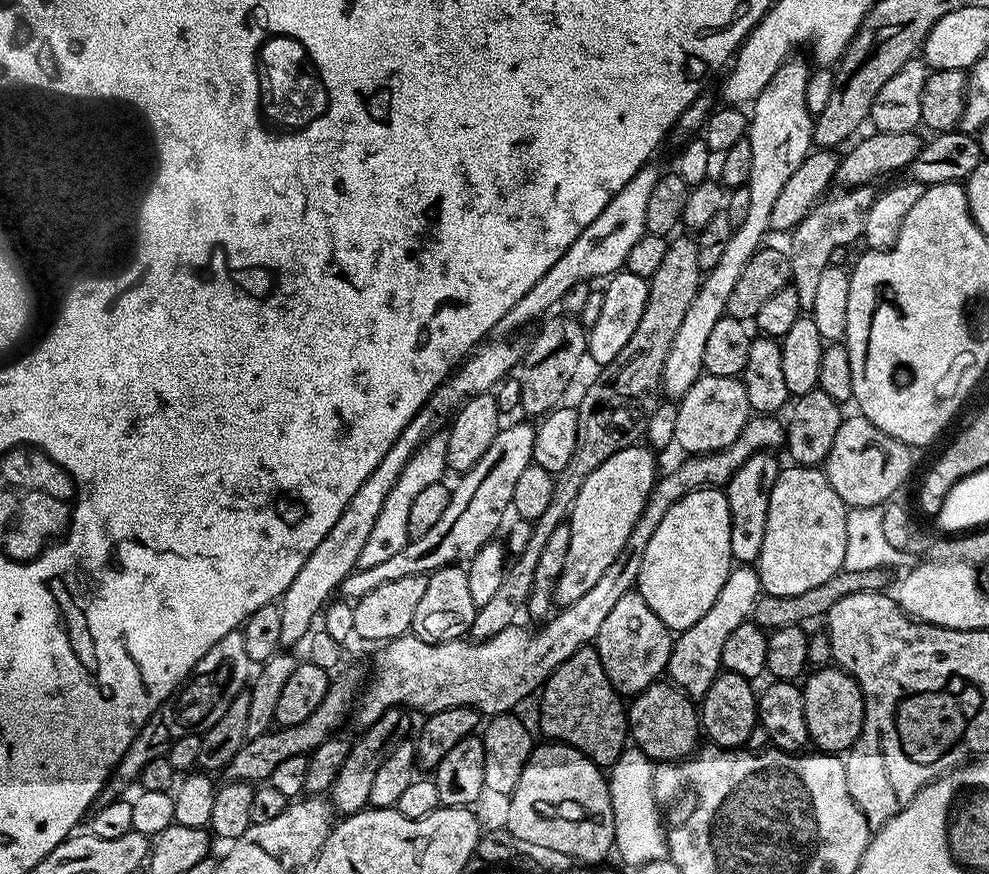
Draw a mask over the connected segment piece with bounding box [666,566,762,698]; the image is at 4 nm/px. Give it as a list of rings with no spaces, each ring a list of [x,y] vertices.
[[[752,566],[733,567],[732,573],[726,578],[718,598],[714,598],[714,606],[694,622],[685,632],[673,639],[672,653],[668,659],[667,679],[693,698],[702,698],[706,690],[716,681],[722,665],[722,646],[726,646],[726,638],[738,630],[751,617],[756,600],[762,595],[760,574]]]

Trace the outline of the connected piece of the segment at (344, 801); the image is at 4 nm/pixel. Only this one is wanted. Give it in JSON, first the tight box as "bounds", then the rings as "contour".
{"bounds":[330,707,412,817],"contour":[[[403,707],[391,708],[378,718],[378,722],[367,725],[363,729],[360,740],[352,740],[350,754],[346,754],[346,763],[342,765],[342,770],[338,770],[338,778],[334,778],[330,793],[330,804],[341,817],[352,816],[355,812],[363,812],[369,807],[370,789],[374,782],[378,766],[394,754],[394,746],[398,746],[404,740],[409,739],[408,731],[412,728],[412,720],[409,713]]]}

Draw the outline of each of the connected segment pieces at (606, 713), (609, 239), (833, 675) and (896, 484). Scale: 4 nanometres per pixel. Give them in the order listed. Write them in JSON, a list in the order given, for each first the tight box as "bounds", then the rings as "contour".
[{"bounds":[540,647,630,766],"contour":[[[595,647],[583,648],[566,658],[544,684],[540,698],[540,728],[549,741],[569,744],[601,766],[615,764],[630,736],[626,704],[606,678]]]},{"bounds":[499,167,662,334],"contour":[[[652,167],[639,168],[634,178],[630,178],[623,190],[617,192],[616,197],[606,205],[602,214],[598,214],[598,218],[594,218],[594,222],[590,222],[590,226],[586,226],[578,238],[574,238],[566,254],[562,254],[562,258],[558,258],[558,262],[554,262],[554,266],[550,266],[550,270],[546,270],[546,274],[538,278],[538,282],[534,282],[534,286],[530,286],[530,290],[518,298],[518,302],[514,302],[514,306],[499,322],[499,331],[504,331],[501,333],[512,334],[515,328],[531,320],[539,321],[559,305],[560,299],[572,286],[584,281],[592,282],[595,276],[611,277],[624,268],[626,254],[630,254],[638,238],[646,235],[646,202],[650,198],[650,190],[654,190],[654,182],[658,182],[662,175],[661,169]]]},{"bounds":[802,668,864,754],"contour":[[[820,668],[805,684],[802,684],[804,705],[806,706],[806,726],[811,743],[817,744],[819,751],[824,754],[844,754],[855,744],[864,725],[864,695],[854,677],[849,676],[843,668]]]},{"bounds":[822,414,912,509],"contour":[[[853,414],[849,420],[848,417],[841,419],[822,471],[830,486],[834,486],[834,494],[838,494],[838,498],[842,498],[849,509],[875,508],[893,499],[896,491],[903,486],[904,479],[911,474],[912,452],[909,445],[887,436],[866,417]]]}]

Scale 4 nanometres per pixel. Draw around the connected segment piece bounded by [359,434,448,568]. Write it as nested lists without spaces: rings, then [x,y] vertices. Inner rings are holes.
[[[433,434],[424,441],[424,444],[412,457],[410,462],[402,470],[398,482],[394,482],[394,488],[390,494],[386,494],[386,502],[382,502],[382,514],[378,514],[378,522],[374,522],[374,530],[370,533],[370,539],[366,542],[360,555],[360,568],[381,565],[402,550],[409,542],[406,530],[406,518],[410,515],[410,506],[414,497],[419,494],[425,486],[441,483],[445,479],[444,472],[448,468],[446,462],[446,446],[448,437],[444,434]]]

